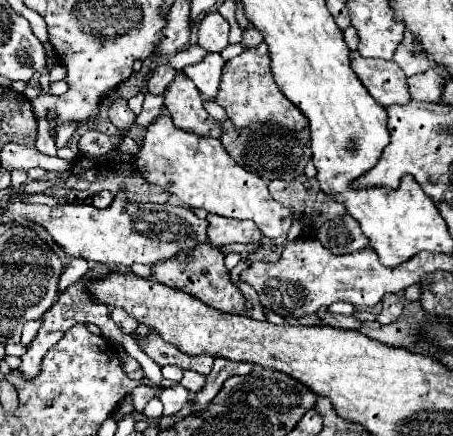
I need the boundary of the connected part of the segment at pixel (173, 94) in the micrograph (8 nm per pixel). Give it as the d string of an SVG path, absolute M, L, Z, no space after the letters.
M176 72L176 78L166 86L164 92L164 106L174 118L174 124L178 128L190 130L200 136L218 136L222 134L220 122L208 116L208 112L202 106L202 96L194 82L184 74Z

